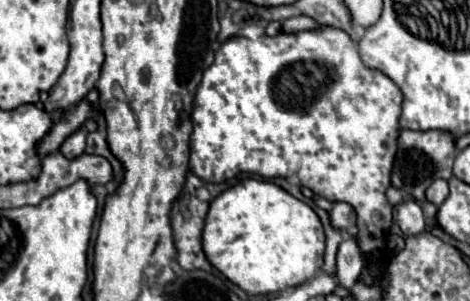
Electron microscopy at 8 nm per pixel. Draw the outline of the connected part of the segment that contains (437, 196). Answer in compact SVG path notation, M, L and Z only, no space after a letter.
M439 179L439 181L435 181L435 183L431 183L431 187L427 189L427 193L425 193L425 197L427 197L427 201L429 203L433 203L433 205L441 205L443 201L445 201L445 197L449 195L449 185L447 185L447 181L443 181L443 179Z

